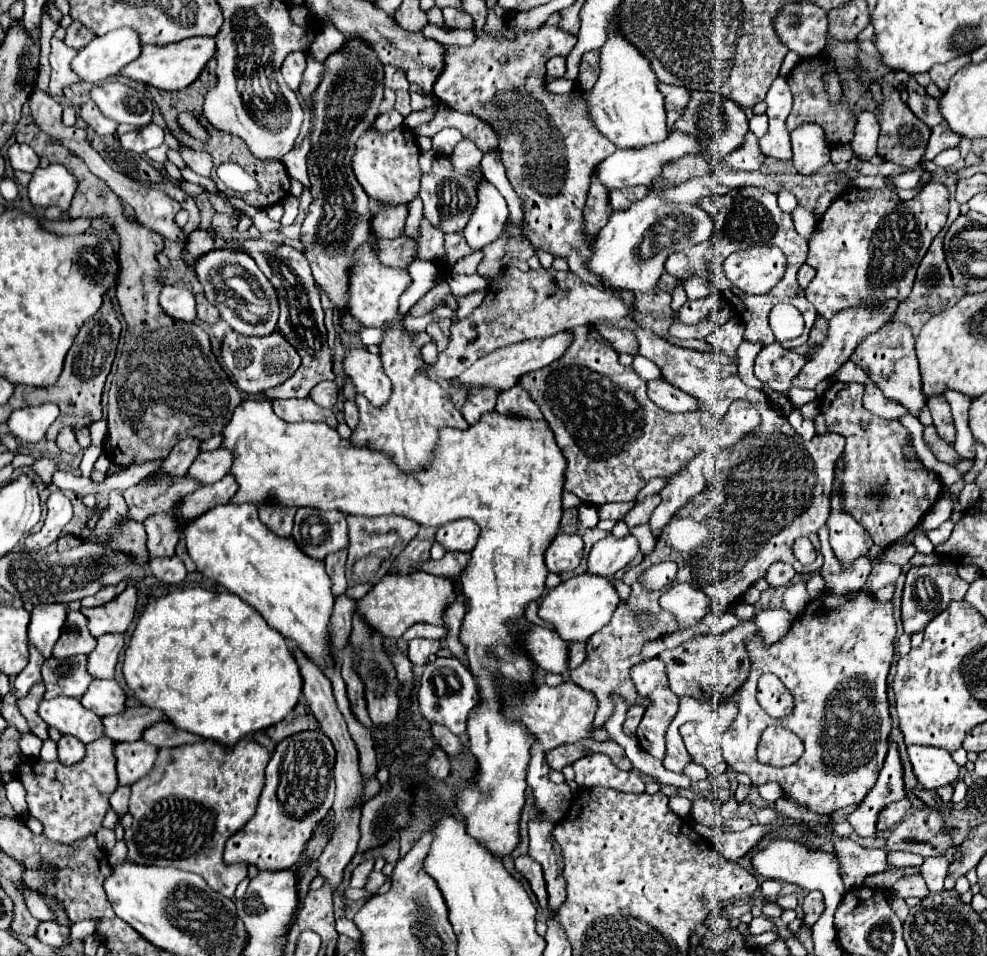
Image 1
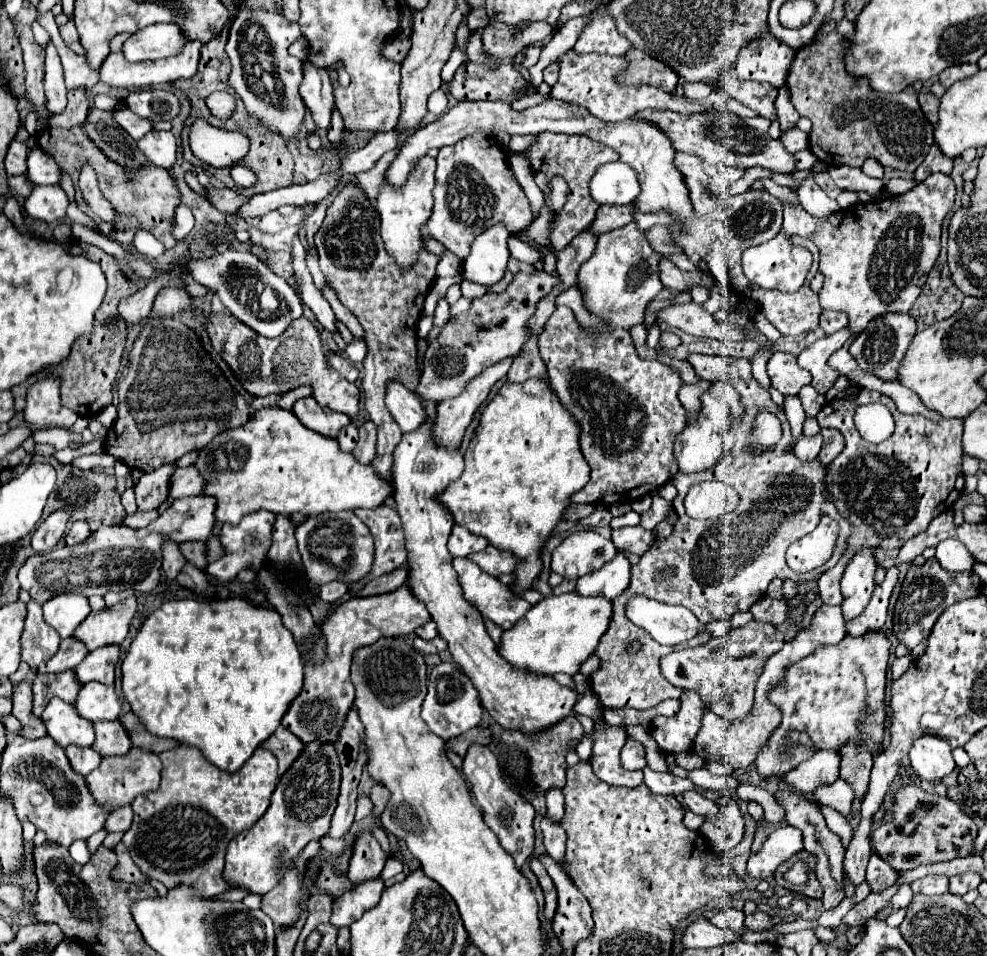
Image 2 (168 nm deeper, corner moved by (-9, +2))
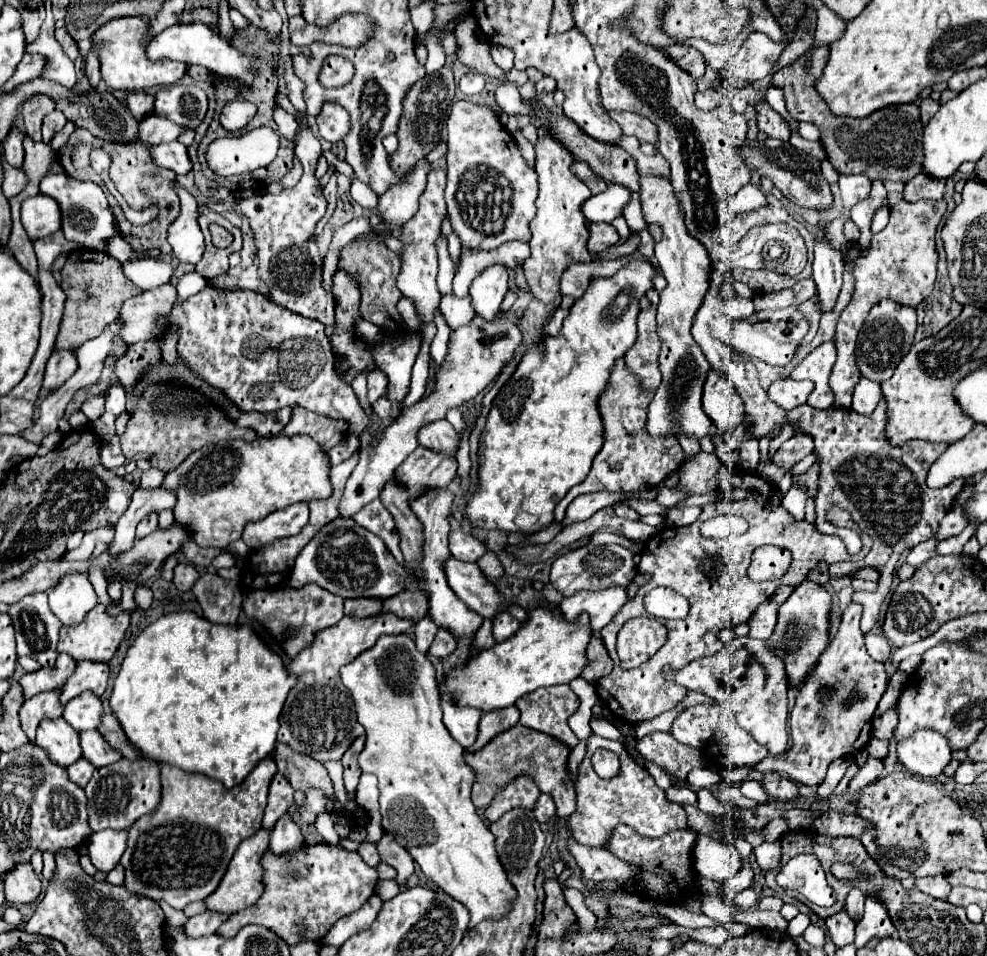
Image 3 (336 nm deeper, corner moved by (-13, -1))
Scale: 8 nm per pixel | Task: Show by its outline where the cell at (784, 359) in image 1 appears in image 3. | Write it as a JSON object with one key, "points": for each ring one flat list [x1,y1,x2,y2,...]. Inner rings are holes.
{"points":[[781,379,781,381,775,381,771,385,769,399,783,409,795,409,795,407,807,403,807,397,809,397,811,389,813,389,811,381]]}

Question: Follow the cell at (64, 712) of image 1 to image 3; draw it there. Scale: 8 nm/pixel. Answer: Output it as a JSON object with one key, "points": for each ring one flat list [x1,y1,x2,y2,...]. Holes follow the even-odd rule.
{"points":[[61,717,57,721,43,721,43,725,39,725,35,745,41,747,49,761,59,767,69,767,83,753,79,749,79,733,75,733,75,729,71,729,71,725,67,725,67,721]]}

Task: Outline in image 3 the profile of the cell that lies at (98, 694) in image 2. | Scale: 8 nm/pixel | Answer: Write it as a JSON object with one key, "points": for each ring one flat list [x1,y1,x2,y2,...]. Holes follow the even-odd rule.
{"points":[[81,693,79,697,71,699,63,711,63,719,79,733,87,729,97,729,101,715,103,715,101,699,95,697,93,693]]}

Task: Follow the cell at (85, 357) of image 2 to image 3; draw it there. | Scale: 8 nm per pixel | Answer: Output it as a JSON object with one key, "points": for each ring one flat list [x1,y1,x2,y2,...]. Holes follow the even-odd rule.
{"points":[[75,249,73,253,69,253,67,263,61,271,61,289,65,291,67,301,55,349,71,349,71,351,75,351,85,341,99,337,103,329,115,321,119,305,125,299,137,297,141,293,141,289,137,289,125,277,119,261,109,257,107,253,91,249]]}

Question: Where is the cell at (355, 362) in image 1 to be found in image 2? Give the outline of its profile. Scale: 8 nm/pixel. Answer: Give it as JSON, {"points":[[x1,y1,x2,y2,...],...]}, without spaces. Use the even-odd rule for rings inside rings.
{"points":[[399,380,387,382,385,406,403,432,415,430,415,426,419,426,419,422,423,422,425,418,423,408,419,406,419,398,411,390,407,390]]}

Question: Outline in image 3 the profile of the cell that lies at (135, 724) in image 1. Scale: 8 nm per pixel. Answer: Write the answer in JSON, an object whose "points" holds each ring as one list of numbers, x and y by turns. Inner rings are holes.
{"points":[[83,731,81,733,81,749,83,749,83,757,95,765,95,767,103,767,103,765,111,765,115,763,119,757,119,753,115,749,111,749,99,731]]}

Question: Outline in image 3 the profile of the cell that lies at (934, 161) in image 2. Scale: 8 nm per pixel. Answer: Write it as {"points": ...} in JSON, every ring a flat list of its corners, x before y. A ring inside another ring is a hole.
{"points":[[917,175,905,185,903,199,909,203,921,201,921,199,941,199,943,189,945,189,945,181,927,181,927,177]]}

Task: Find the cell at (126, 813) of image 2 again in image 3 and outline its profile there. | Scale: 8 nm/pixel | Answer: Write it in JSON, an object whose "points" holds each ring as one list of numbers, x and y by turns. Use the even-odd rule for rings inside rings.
{"points":[[103,829,93,833,89,843,89,857,97,871,109,873,119,863,127,843,127,833,115,833,113,829]]}

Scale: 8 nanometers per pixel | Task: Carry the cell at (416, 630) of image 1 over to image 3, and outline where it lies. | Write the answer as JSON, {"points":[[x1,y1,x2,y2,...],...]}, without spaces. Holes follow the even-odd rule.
{"points":[[425,617,415,625,415,643,421,653,427,653,435,633,437,633,437,625,431,621,431,617]]}

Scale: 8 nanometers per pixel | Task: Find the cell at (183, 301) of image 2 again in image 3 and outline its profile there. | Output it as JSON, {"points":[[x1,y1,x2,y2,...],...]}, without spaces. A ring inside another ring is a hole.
{"points":[[171,283,127,299,121,305,119,337,127,343,157,339,157,317,167,315,177,299,177,291]]}

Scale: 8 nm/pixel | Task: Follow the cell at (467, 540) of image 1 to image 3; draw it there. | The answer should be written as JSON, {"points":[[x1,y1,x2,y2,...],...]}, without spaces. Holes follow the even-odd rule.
{"points":[[453,531,449,533,449,553,459,561,477,561,485,553,485,543,469,533]]}

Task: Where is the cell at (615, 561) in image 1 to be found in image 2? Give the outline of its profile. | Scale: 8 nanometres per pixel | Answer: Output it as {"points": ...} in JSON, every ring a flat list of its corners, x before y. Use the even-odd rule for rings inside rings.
{"points":[[617,550,617,556,611,562,605,562,599,570,593,570,577,580,577,592,587,594,605,594,605,598,619,596,629,584,631,562,625,550]]}

